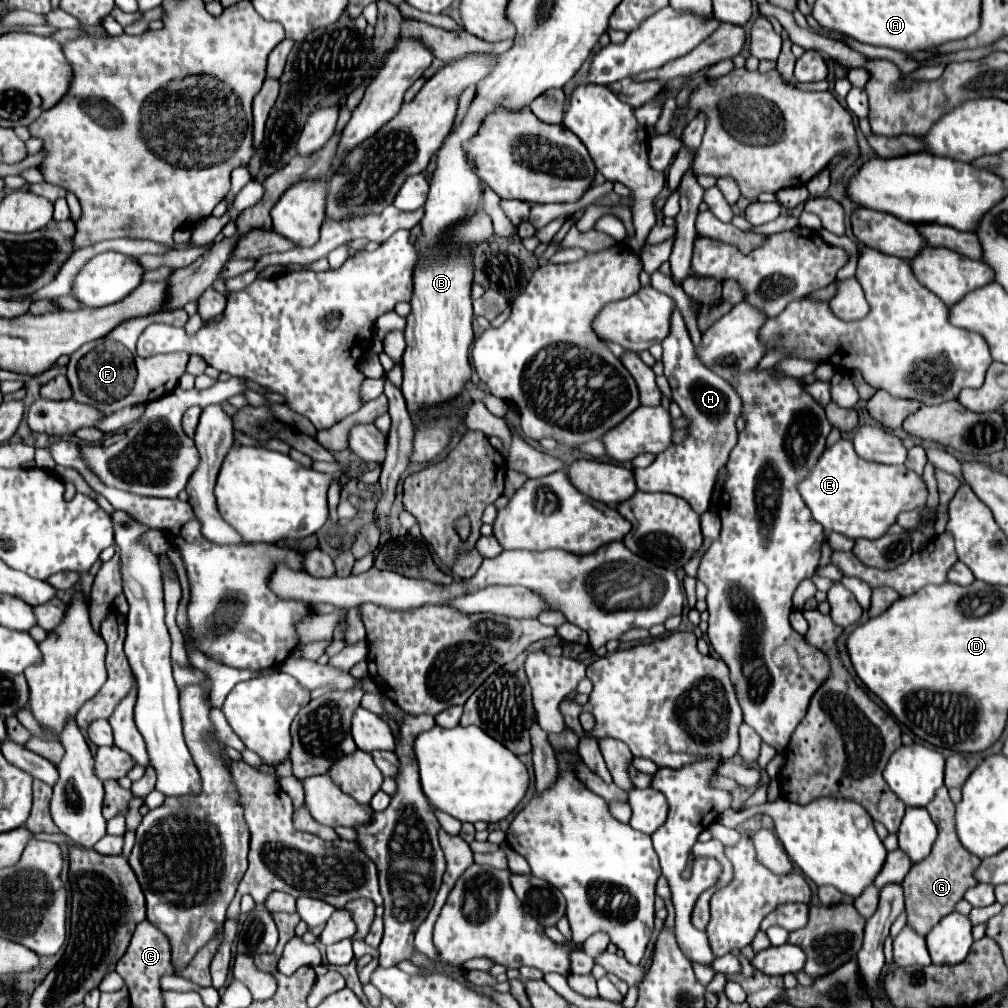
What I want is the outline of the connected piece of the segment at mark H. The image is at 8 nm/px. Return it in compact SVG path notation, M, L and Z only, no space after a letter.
M677 308L671 314L671 336L667 336L667 340L663 340L663 364L665 364L665 376L671 382L673 400L679 404L683 416L687 420L691 420L691 438L685 438L681 444L671 446L669 450L661 452L651 466L633 468L635 482L637 482L637 488L643 490L643 492L669 492L669 494L681 496L691 504L691 508L697 514L703 514L709 508L709 498L711 498L711 492L713 492L713 486L715 486L715 480L717 480L717 472L719 472L721 466L727 464L729 452L737 444L737 434L739 432L737 432L735 422L741 416L741 400L739 400L739 394L735 392L735 388L731 388L729 382L715 376L709 368L705 368L695 358L695 346L689 338L683 316Z

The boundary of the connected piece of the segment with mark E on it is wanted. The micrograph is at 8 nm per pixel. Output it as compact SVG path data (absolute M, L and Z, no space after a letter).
M847 438L823 452L813 472L799 484L799 492L825 532L839 532L851 540L885 536L901 512L923 508L929 496L923 476L905 466L867 462L857 456L853 442Z

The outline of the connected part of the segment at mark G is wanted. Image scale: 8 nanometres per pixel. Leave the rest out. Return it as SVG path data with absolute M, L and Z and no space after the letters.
M939 788L935 794L935 800L927 804L927 812L931 814L939 836L933 844L933 850L927 858L923 858L919 864L913 864L909 874L903 880L903 890L905 890L905 906L907 906L907 926L911 926L915 932L925 936L931 926L935 926L943 916L951 914L955 910L955 904L963 900L963 894L973 888L977 882L973 878L973 870L979 866L979 858L971 856L957 838L955 832L955 804L951 802L947 788Z

